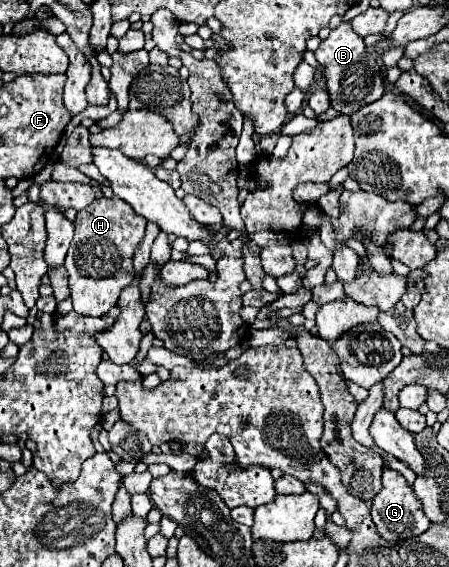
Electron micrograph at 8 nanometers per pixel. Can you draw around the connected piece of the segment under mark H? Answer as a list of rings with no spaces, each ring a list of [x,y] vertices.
[[[102,196],[78,212],[74,224],[74,240],[64,262],[70,274],[70,298],[74,302],[74,310],[86,316],[108,314],[118,304],[122,288],[134,278],[132,256],[144,236],[146,220],[118,196]]]

